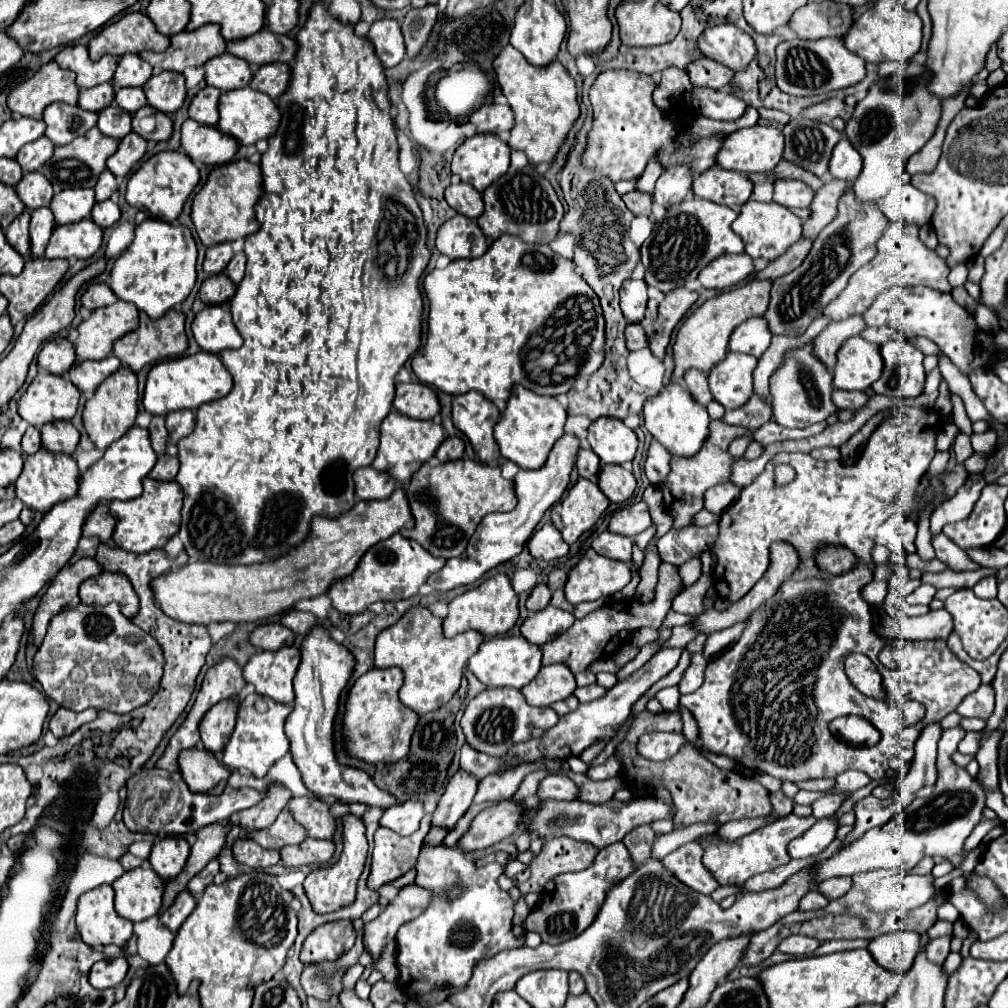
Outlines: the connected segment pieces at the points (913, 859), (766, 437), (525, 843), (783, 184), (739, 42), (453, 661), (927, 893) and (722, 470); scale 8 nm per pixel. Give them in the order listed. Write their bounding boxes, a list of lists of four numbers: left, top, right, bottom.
[[812,726,988,886],[754,420,828,446],[509,830,531,862],[774,178,814,208],[698,24,756,70],[374,606,484,716],[866,874,934,910],[660,420,752,530]]

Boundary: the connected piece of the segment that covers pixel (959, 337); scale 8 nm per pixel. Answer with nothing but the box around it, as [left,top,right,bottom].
[862,286,994,374]

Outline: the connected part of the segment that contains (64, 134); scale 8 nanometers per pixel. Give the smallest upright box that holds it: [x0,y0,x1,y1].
[44,102,98,144]

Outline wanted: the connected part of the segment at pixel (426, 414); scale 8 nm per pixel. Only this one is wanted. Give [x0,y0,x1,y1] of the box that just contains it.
[394,382,440,420]

